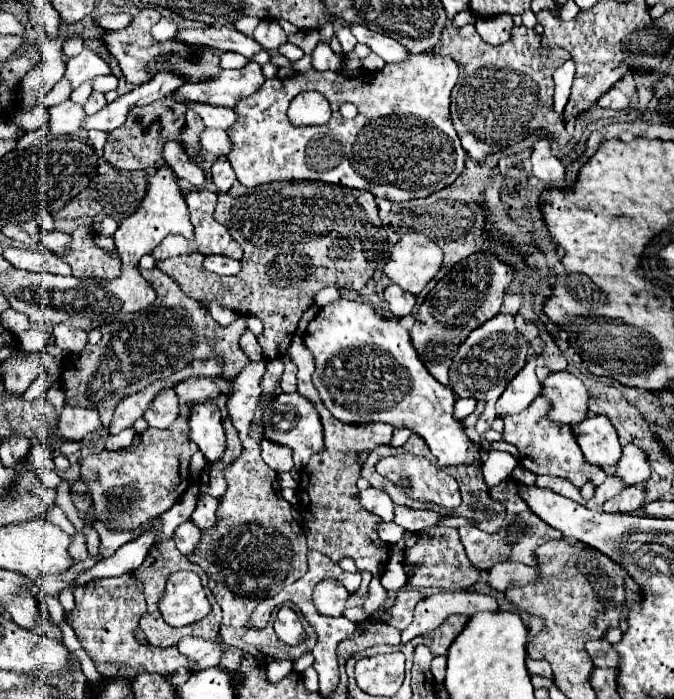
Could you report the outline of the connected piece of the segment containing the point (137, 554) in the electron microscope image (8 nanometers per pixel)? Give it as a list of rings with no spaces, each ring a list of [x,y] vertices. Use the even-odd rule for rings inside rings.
[[[161,518],[155,520],[153,530],[149,530],[149,532],[145,532],[143,536],[139,536],[137,540],[133,540],[133,542],[121,546],[113,556],[99,560],[93,568],[81,572],[81,574],[73,580],[73,584],[59,594],[59,602],[63,604],[63,608],[65,608],[67,612],[71,612],[71,608],[73,608],[73,590],[75,590],[75,588],[79,588],[79,586],[83,586],[83,584],[89,584],[89,582],[93,582],[93,580],[99,580],[99,578],[131,574],[131,572],[147,558],[149,548],[155,544],[159,526],[161,526]]]

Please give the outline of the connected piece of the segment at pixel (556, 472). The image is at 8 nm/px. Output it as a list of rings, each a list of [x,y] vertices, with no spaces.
[[[537,396],[529,404],[527,410],[523,410],[519,414],[511,414],[505,418],[503,440],[519,448],[521,466],[533,474],[559,476],[559,478],[569,480],[575,488],[581,488],[587,482],[591,482],[593,486],[599,486],[607,478],[603,468],[585,462],[581,448],[577,448],[579,444],[575,444],[575,436],[571,432],[571,426],[555,424],[555,422],[547,420],[547,400],[543,400],[543,396]]]

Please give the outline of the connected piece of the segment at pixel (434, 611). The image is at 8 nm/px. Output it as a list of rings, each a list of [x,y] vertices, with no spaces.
[[[437,592],[421,600],[415,608],[413,622],[401,632],[401,642],[407,643],[418,635],[423,635],[441,626],[441,622],[451,614],[473,616],[477,612],[495,612],[497,600],[487,594],[477,592]]]

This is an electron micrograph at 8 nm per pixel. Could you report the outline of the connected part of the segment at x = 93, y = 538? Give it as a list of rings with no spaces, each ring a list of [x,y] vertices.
[[[85,526],[83,530],[81,530],[85,536],[87,536],[87,552],[91,554],[91,556],[99,556],[99,546],[101,546],[101,538],[99,538],[99,534],[97,534],[97,530],[93,530],[93,528],[89,528],[89,526]]]

